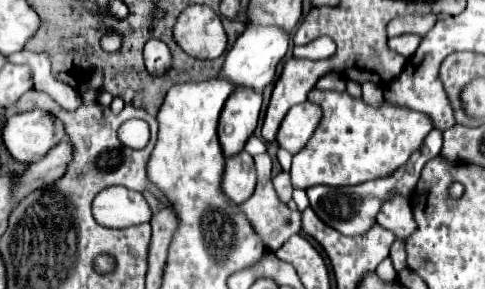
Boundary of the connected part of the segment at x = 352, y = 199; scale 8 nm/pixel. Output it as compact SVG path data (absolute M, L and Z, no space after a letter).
M432 129L422 145L412 153L412 159L408 159L402 167L398 167L392 175L384 177L384 179L376 179L376 181L366 181L360 185L352 185L352 187L340 187L340 189L332 189L332 187L312 187L308 189L308 199L310 199L310 207L314 209L314 213L330 227L334 227L336 231L344 233L344 235L360 235L370 231L376 225L376 215L380 211L380 207L392 199L394 195L402 195L402 197L410 197L416 189L416 183L420 179L420 171L422 167L440 153L442 147L442 131Z

